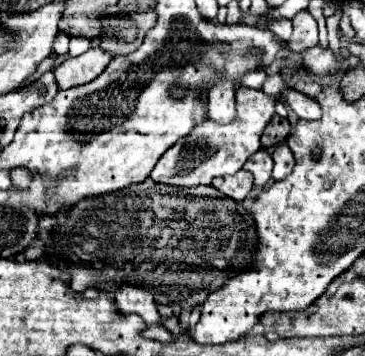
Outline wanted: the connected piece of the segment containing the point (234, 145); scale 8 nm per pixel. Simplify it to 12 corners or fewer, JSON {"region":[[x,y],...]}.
{"region":[[236,90],[236,120],[190,134],[226,144],[184,144],[164,152],[154,182],[210,184],[236,174],[260,150],[278,96]]}

